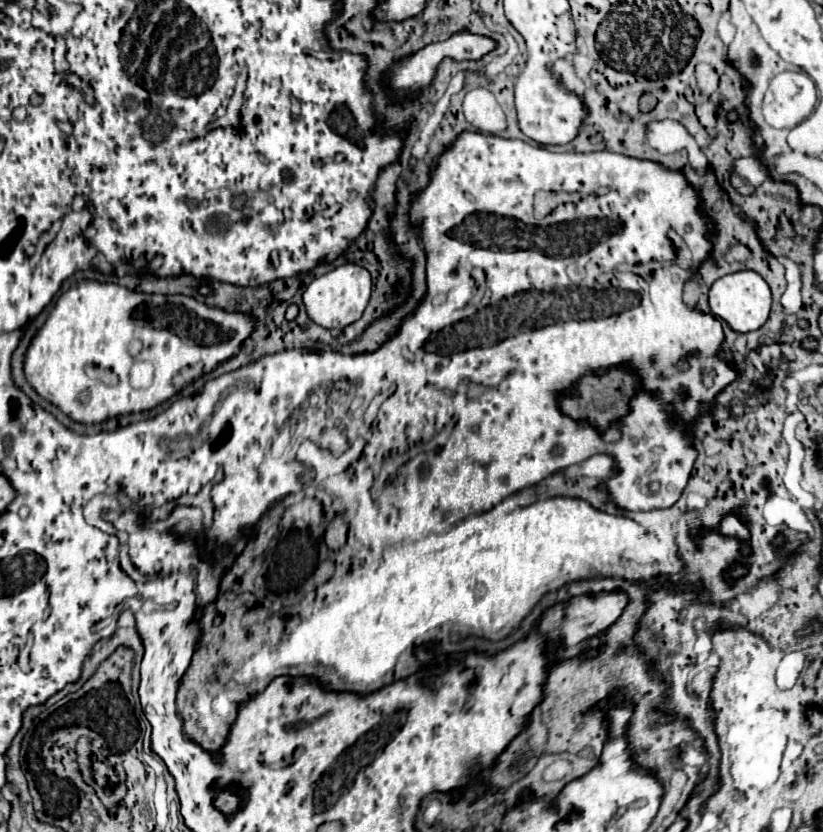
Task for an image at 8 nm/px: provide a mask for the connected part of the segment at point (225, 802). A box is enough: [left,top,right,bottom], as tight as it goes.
[216,788,242,816]

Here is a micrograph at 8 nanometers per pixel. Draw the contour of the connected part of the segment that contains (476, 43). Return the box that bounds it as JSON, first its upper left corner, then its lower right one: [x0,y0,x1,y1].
[444,30,496,60]

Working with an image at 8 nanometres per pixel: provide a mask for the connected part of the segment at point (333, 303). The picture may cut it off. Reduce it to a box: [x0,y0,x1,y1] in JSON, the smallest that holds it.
[302,264,370,328]

